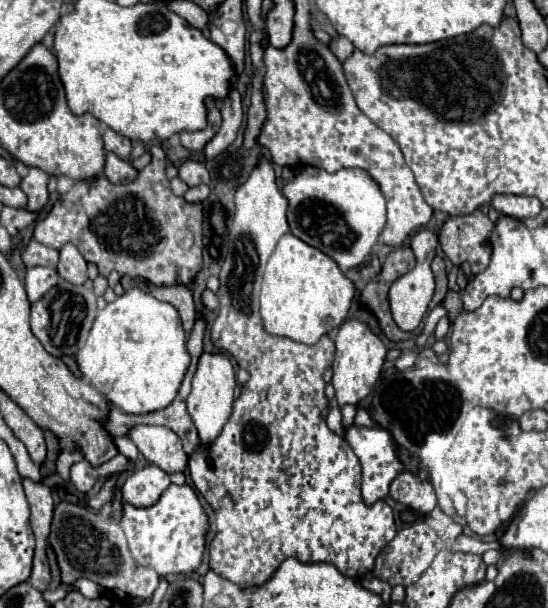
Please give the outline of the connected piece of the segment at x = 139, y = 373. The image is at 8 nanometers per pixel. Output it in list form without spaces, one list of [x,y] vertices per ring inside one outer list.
[[[131,288],[97,314],[85,346],[77,352],[77,364],[83,376],[91,380],[91,384],[109,400],[109,404],[117,406],[125,414],[155,412],[169,406],[177,396],[177,390],[189,366],[185,340],[187,336],[181,328],[179,314],[171,304],[155,300],[151,294],[139,288]]]

